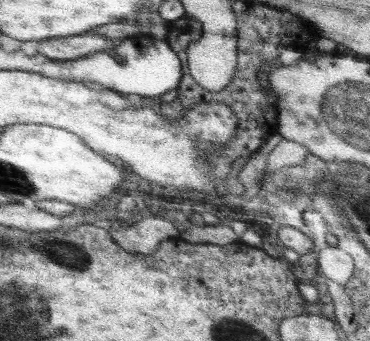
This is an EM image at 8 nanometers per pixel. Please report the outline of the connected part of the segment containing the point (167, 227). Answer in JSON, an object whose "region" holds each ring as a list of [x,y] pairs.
{"region":[[[150,214],[125,228],[114,226],[109,232],[125,251],[141,255],[155,253],[162,240],[179,235],[172,222],[160,216],[150,217]]]}

